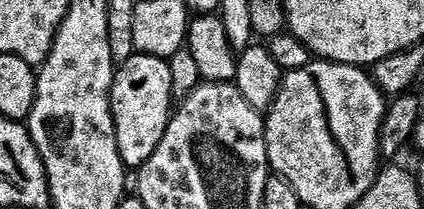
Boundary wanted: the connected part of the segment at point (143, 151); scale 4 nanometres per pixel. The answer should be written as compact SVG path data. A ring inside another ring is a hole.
M134 53L132 57L126 60L122 70L120 67L114 73L111 91L113 116L117 124L117 147L129 168L143 165L156 150L158 152L171 117L169 105L175 101L169 62L150 54Z

